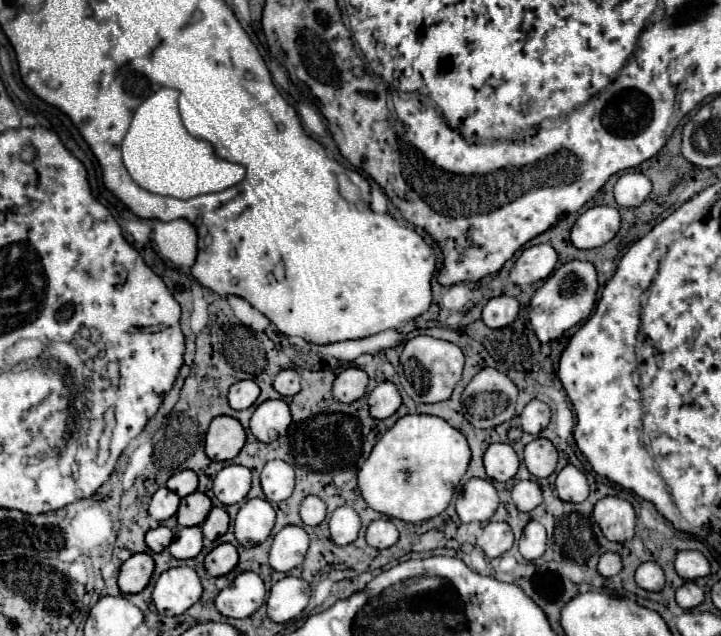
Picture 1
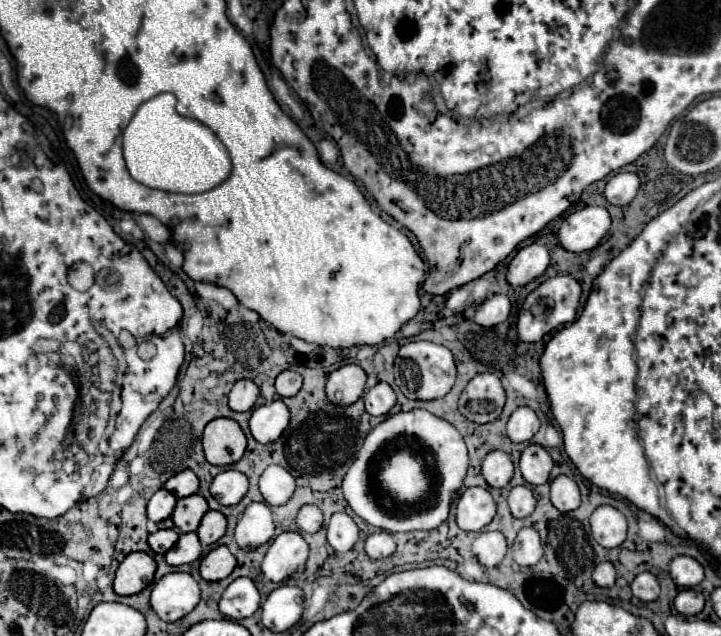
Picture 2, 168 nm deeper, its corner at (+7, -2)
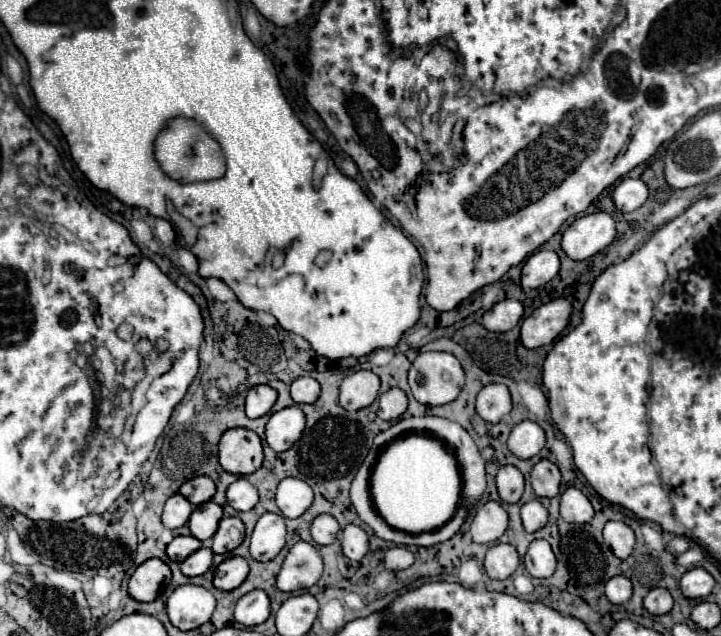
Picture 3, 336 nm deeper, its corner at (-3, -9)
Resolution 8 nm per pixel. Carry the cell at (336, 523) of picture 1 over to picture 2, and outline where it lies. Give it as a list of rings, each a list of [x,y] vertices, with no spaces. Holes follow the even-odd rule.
[[[344,512],[334,514],[328,522],[328,544],[338,552],[348,552],[356,542],[358,542],[356,522]]]

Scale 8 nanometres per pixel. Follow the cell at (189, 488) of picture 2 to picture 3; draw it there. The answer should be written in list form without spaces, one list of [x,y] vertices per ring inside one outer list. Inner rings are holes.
[[[194,477],[180,487],[180,495],[184,495],[192,505],[210,501],[214,493],[216,493],[216,485],[214,481],[210,481],[210,477]]]

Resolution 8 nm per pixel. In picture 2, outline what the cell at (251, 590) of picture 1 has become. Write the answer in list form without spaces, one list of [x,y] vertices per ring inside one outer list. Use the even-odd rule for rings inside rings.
[[[250,578],[234,580],[222,594],[220,612],[230,620],[252,616],[260,606],[260,594]]]

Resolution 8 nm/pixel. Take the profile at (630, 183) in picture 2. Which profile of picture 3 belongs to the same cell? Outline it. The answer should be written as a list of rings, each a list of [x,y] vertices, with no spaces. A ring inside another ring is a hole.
[[[622,179],[612,193],[612,199],[622,213],[628,213],[648,199],[648,187],[642,179]]]

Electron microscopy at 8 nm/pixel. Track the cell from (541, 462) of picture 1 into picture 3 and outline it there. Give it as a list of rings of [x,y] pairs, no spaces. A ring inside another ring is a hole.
[[[540,459],[532,467],[530,481],[532,481],[532,489],[538,497],[556,497],[560,493],[560,471],[548,459]]]

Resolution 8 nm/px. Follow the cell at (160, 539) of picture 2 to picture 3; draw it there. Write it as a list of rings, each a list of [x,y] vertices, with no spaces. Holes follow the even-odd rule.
[[[186,535],[186,537],[174,537],[172,543],[166,547],[166,553],[170,557],[170,561],[184,561],[190,553],[194,553],[196,549],[202,547],[202,541],[198,541],[196,537],[192,535]]]

